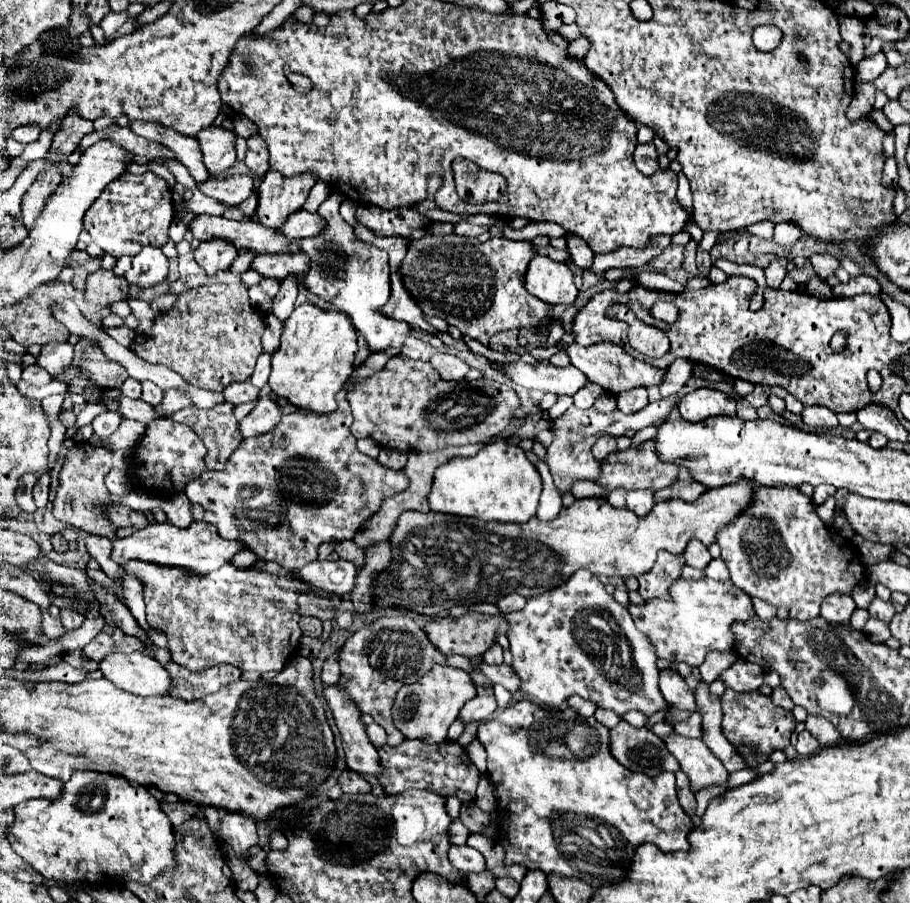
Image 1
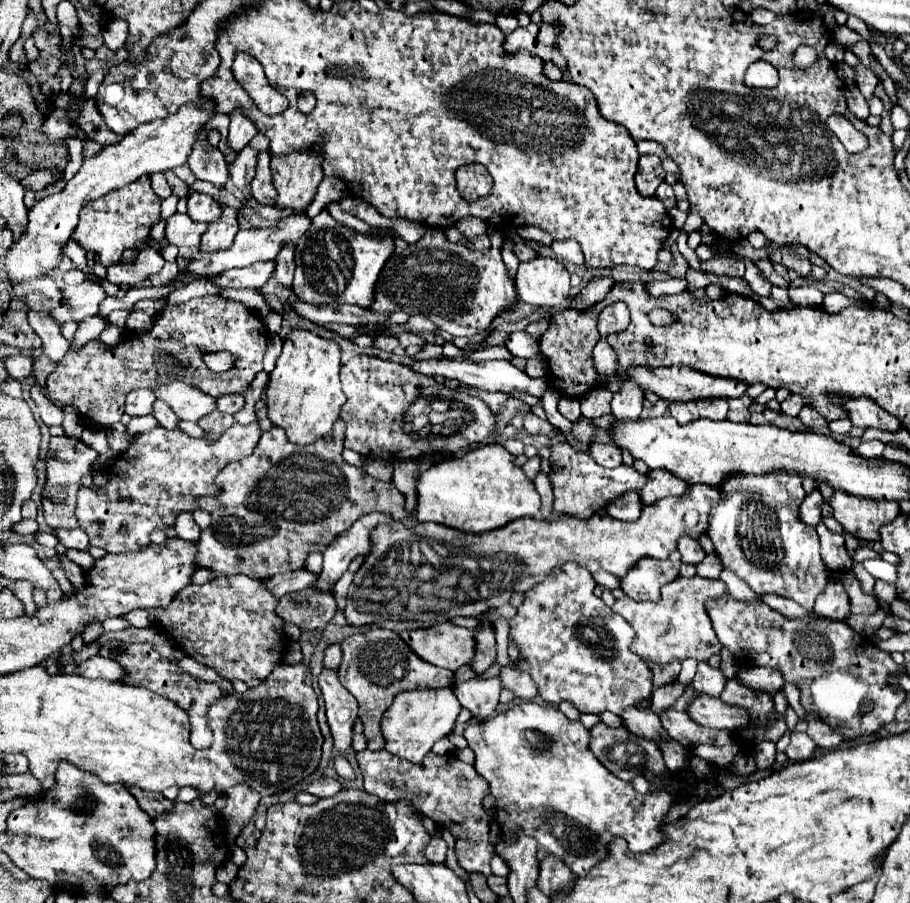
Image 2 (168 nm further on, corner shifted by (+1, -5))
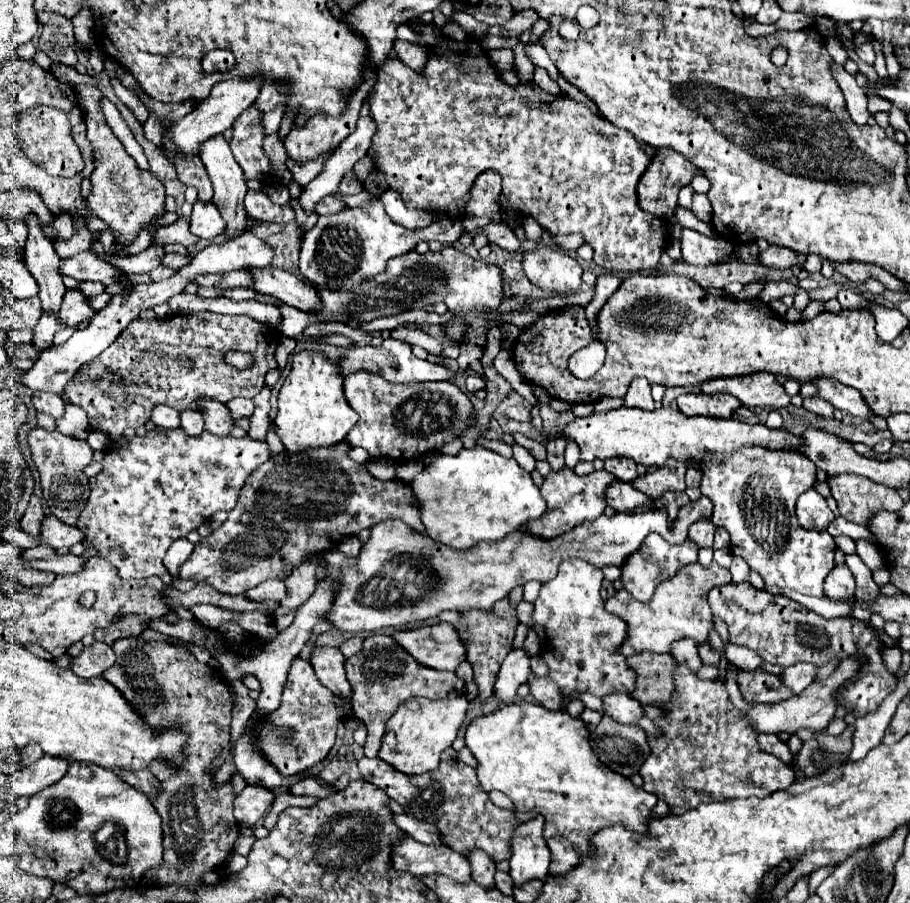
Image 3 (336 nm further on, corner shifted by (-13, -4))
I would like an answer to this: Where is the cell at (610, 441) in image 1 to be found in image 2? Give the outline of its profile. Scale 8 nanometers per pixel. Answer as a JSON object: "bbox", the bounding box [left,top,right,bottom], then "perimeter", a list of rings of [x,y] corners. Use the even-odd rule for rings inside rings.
{"bbox":[590,442,622,468],"perimeter":[[[594,442],[590,448],[590,456],[604,468],[616,468],[622,464],[622,452],[614,444]]]}

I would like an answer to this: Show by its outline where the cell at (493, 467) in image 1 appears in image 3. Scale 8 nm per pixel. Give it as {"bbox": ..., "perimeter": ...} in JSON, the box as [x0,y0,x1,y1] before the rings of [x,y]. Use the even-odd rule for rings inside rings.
{"bbox":[410,447,546,549],"perimeter":[[[486,447],[462,449],[454,457],[442,455],[440,459],[424,467],[410,483],[410,487],[422,507],[422,523],[426,527],[426,535],[454,549],[470,549],[480,541],[502,541],[508,533],[520,529],[528,521],[534,521],[546,511],[546,501],[540,489],[534,485],[532,475],[524,471],[514,457],[506,459]]]}

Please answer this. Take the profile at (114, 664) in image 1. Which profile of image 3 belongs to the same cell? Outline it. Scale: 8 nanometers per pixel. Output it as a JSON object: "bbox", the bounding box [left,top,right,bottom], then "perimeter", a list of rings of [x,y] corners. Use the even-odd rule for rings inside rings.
{"bbox":[72,643,116,679],"perimeter":[[[94,643],[92,647],[84,647],[84,651],[74,659],[72,671],[78,677],[90,679],[104,675],[106,669],[110,669],[116,663],[116,657],[112,653],[112,647],[106,643]]]}

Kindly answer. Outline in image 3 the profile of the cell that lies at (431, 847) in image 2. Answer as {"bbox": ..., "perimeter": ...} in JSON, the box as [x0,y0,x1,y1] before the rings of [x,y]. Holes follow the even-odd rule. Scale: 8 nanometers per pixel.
{"bbox":[394,813,446,847],"perimeter":[[[406,813],[402,815],[394,815],[394,823],[406,831],[410,837],[414,837],[416,841],[424,843],[424,845],[436,845],[436,847],[446,847],[444,841],[440,841],[440,833],[436,833],[434,825],[428,825],[424,821],[416,821],[414,817],[408,817]]]}

